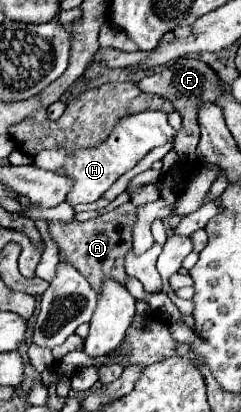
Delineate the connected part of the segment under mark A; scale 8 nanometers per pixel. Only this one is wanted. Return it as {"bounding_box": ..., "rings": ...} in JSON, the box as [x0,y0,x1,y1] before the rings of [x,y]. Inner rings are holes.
{"bounding_box":[48,201,136,293],"rings":[[[132,201],[122,203],[120,207],[106,211],[90,221],[48,221],[48,233],[52,241],[58,245],[62,261],[68,261],[78,269],[80,275],[86,277],[90,287],[100,293],[106,279],[114,279],[120,285],[126,285],[124,261],[128,251],[132,249],[132,229],[136,225],[136,205]]]}

